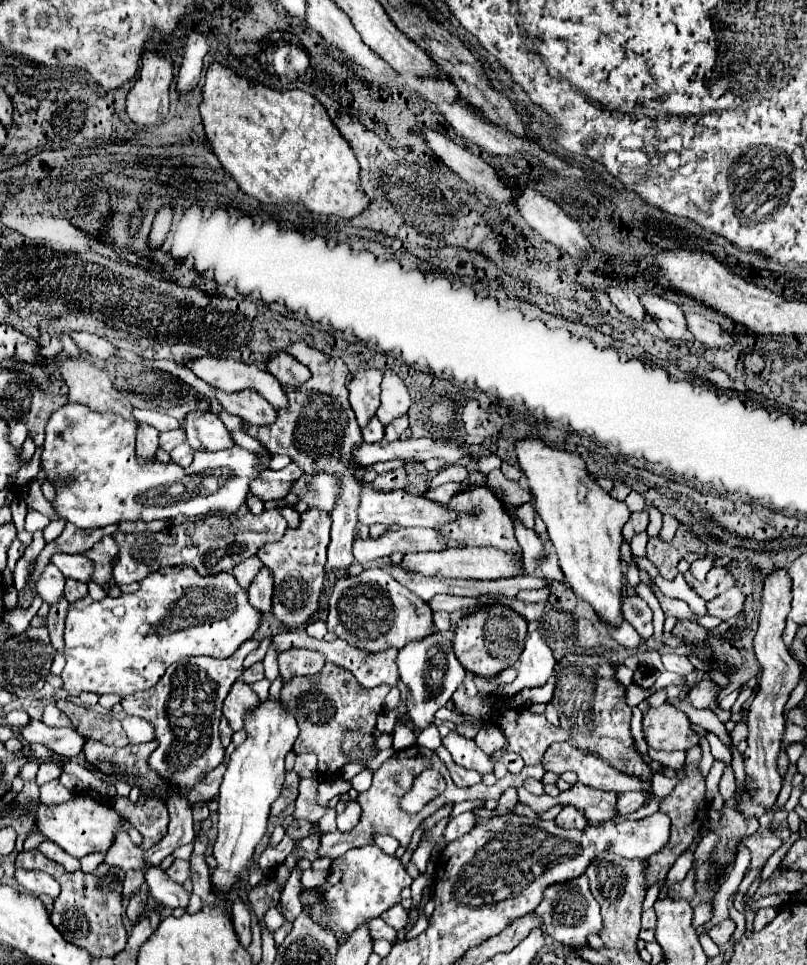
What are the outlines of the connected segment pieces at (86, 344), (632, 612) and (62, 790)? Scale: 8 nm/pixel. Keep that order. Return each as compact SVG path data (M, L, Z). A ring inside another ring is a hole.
M70 331L70 337L82 353L88 353L88 355L94 355L94 357L100 357L100 359L114 357L116 347L110 341L106 341L104 337L90 335L90 333L84 333L84 331Z
M638 595L622 599L622 617L640 633L642 639L652 637L652 609Z
M54 779L54 781L40 785L40 795L42 795L42 801L58 805L58 803L66 801L66 797L70 797L70 791L66 791L66 787L58 779Z

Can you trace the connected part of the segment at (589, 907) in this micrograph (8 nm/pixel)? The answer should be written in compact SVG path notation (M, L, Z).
M580 875L580 877L570 879L570 881L554 883L548 889L544 889L544 899L536 907L534 913L542 917L544 931L566 949L586 945L586 937L590 933L598 933L602 927L602 915L600 915L598 903L594 901L594 897L590 893L586 875Z

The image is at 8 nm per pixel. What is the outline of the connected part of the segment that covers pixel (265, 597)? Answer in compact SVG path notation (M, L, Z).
M262 567L254 581L248 587L250 605L254 605L260 613L268 613L272 609L272 593L274 593L274 575Z

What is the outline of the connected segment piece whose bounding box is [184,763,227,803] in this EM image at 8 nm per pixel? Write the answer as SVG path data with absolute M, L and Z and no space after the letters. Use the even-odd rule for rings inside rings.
M221 763L218 767L208 772L200 781L196 781L196 785L184 793L184 797L188 799L188 803L200 803L200 801L210 801L216 797L218 787L220 787L227 764Z

